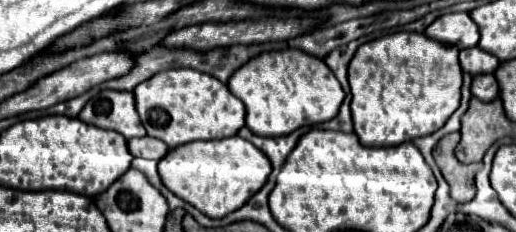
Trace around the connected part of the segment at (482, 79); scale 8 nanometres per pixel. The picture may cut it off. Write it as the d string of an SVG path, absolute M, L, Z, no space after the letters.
M478 74L472 80L472 96L480 98L482 102L490 102L494 98L498 98L498 82L494 78L494 74Z

